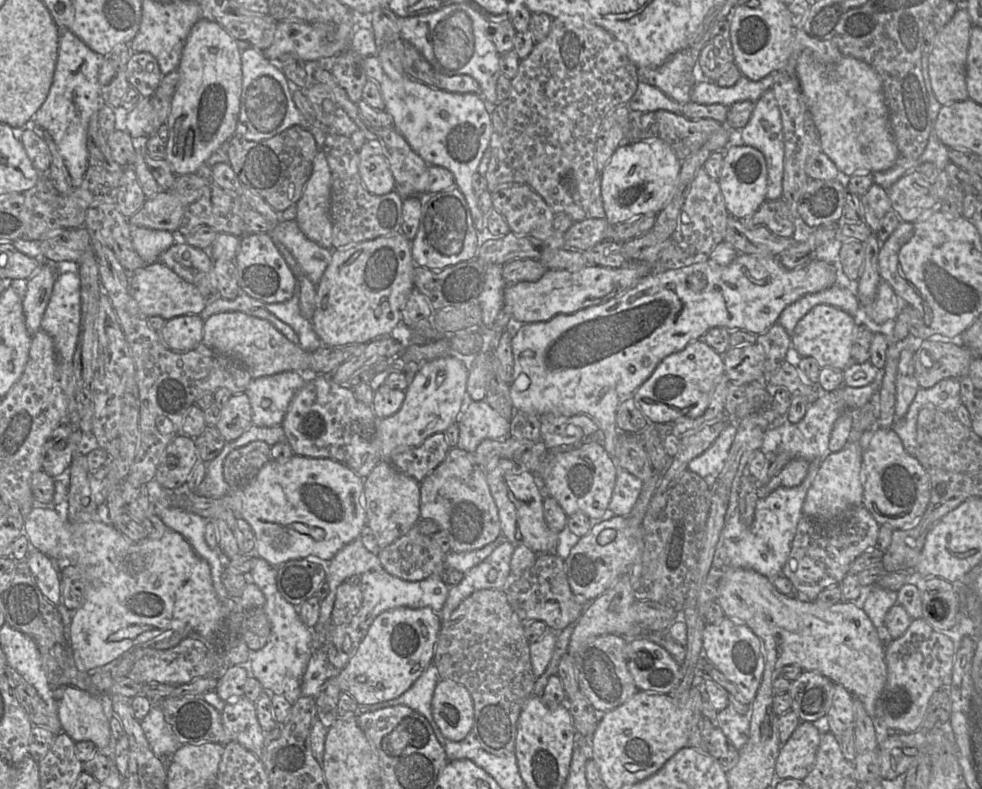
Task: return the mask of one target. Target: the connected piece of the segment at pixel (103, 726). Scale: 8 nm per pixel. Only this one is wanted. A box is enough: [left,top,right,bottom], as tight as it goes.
[53,685,112,751]

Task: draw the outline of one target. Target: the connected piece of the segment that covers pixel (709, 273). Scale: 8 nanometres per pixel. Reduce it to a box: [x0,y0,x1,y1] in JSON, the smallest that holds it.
[509,254,852,458]

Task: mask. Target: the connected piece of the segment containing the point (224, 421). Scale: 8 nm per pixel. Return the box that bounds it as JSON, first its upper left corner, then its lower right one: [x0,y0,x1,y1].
[216,392,252,442]

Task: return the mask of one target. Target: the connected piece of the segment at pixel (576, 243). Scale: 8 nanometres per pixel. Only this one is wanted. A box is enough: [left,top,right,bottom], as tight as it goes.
[564,218,610,251]

